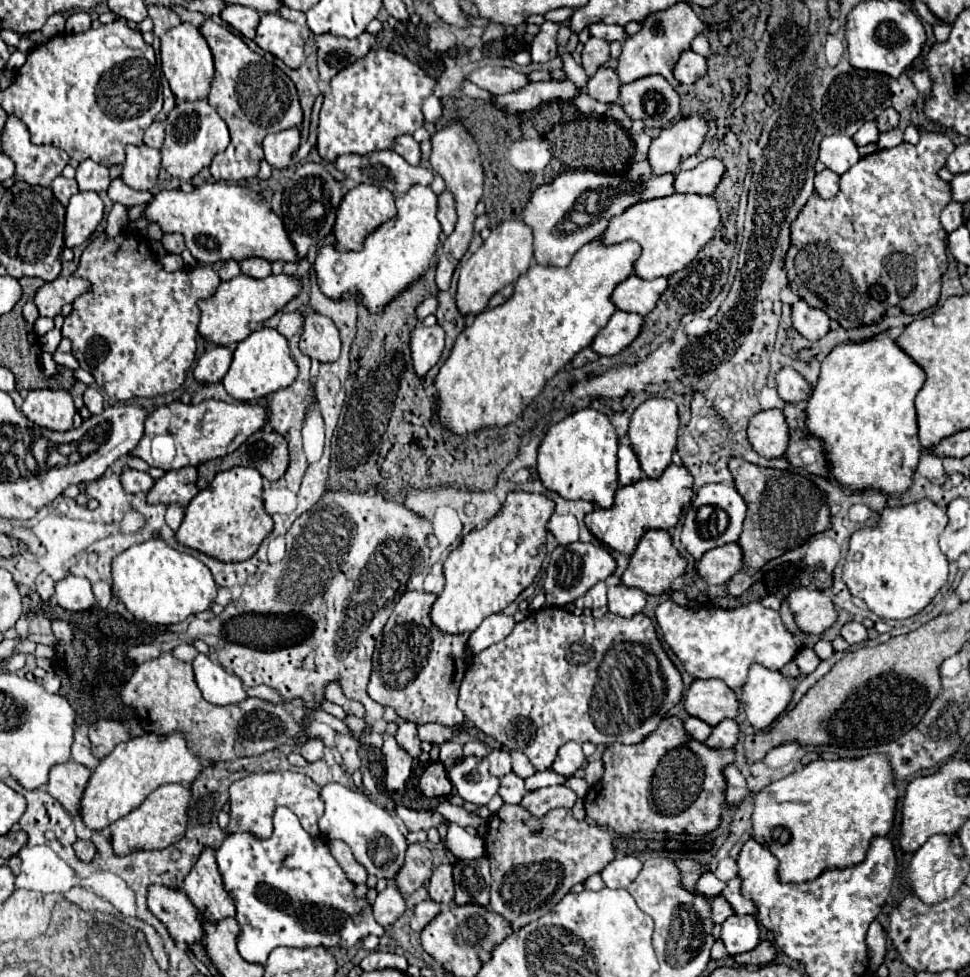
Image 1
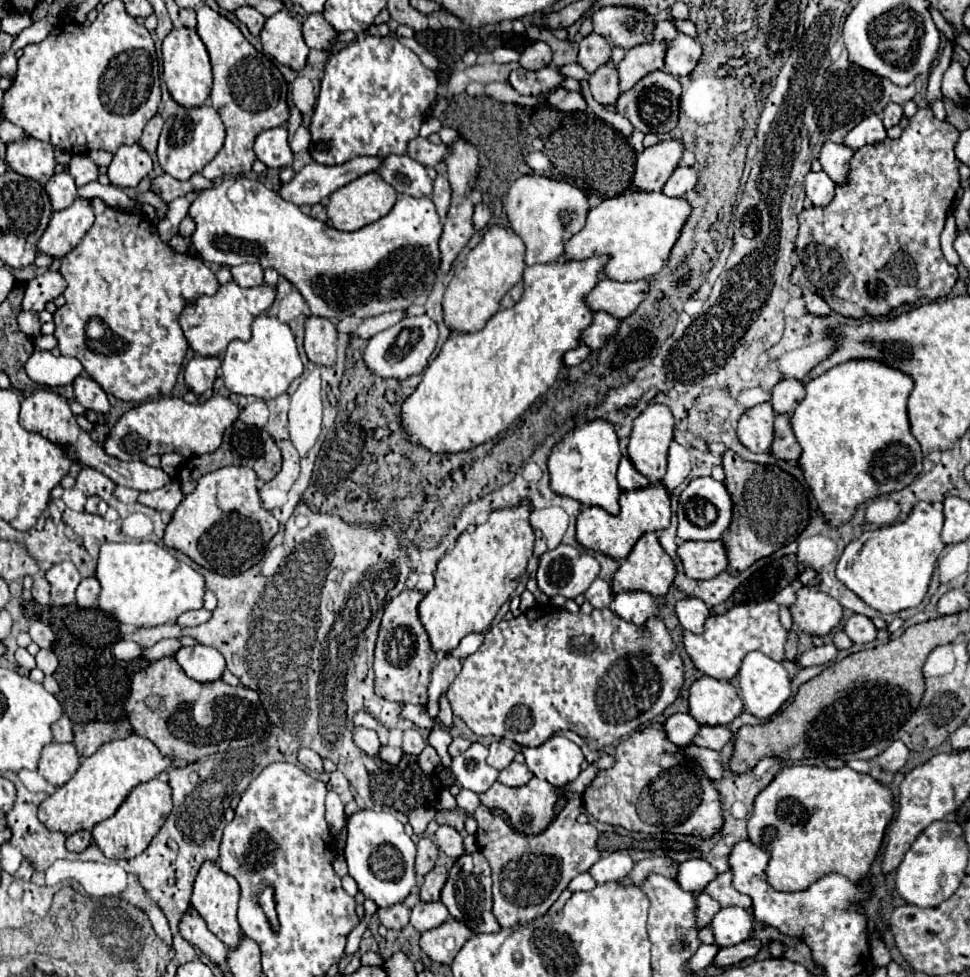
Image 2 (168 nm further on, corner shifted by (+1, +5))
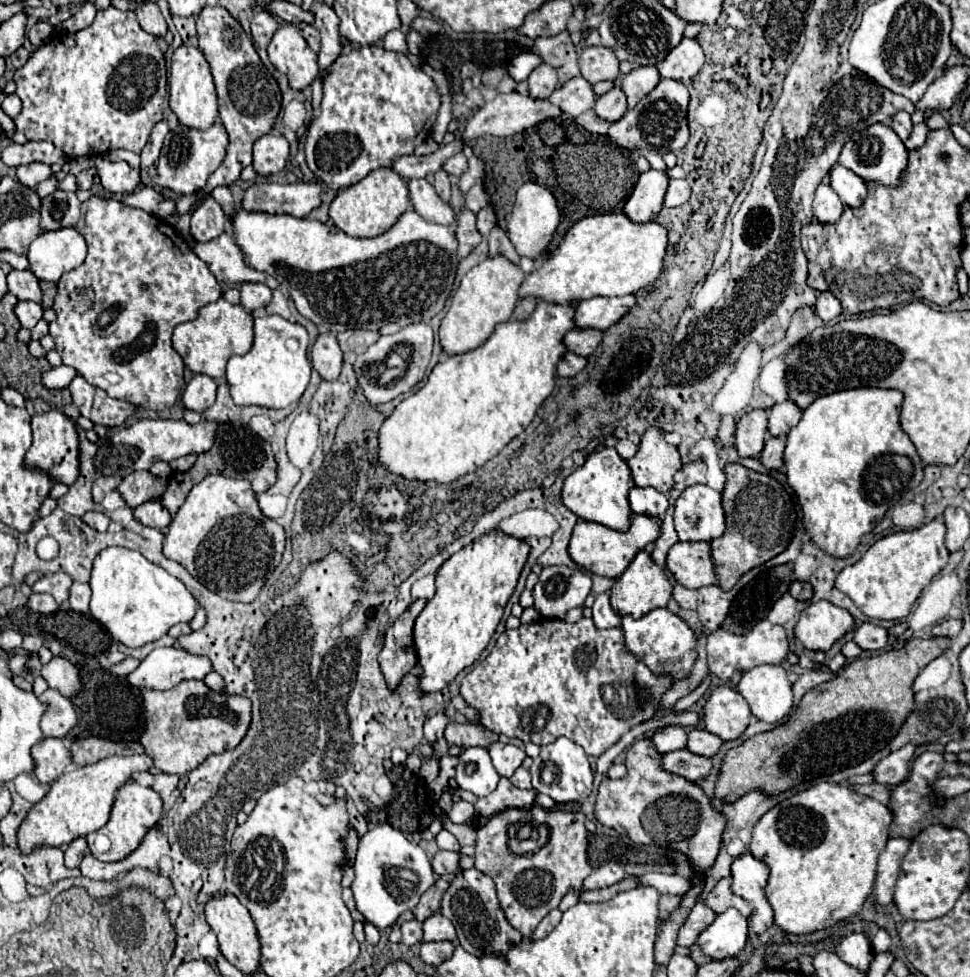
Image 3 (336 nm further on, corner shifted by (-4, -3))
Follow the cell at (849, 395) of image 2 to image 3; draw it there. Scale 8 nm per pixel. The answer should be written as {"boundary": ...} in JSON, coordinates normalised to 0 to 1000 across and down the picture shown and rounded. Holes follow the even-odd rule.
{"boundary":[[[881,396],[842,406],[830,421],[826,431],[811,443],[809,480],[811,492],[820,501],[828,519],[828,537],[838,548],[838,556],[859,570],[877,568],[888,550],[900,544],[912,523],[925,517],[937,503],[952,492],[952,472],[935,443],[929,439],[927,423],[931,402],[925,398]]]}

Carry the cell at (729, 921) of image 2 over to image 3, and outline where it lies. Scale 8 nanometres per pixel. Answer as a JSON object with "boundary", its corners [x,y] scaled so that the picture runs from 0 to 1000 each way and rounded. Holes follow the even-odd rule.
{"boundary":[[[749,930],[721,957],[719,967],[735,982],[758,980],[770,965],[770,941],[760,930]]]}

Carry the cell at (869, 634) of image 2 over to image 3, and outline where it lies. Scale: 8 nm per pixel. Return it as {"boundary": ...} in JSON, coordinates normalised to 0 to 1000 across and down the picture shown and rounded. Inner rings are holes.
{"boundary":[[[894,636],[886,644],[881,644],[881,654],[879,656],[888,664],[910,664],[914,660],[914,644]]]}

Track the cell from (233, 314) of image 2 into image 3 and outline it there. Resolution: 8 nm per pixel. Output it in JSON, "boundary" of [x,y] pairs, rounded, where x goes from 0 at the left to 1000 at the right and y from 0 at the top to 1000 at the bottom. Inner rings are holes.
{"boundary":[[[230,304],[205,316],[203,324],[191,329],[178,339],[178,355],[189,365],[191,376],[220,388],[232,386],[232,374],[238,363],[253,363],[261,355],[261,320],[251,312],[238,312]]]}

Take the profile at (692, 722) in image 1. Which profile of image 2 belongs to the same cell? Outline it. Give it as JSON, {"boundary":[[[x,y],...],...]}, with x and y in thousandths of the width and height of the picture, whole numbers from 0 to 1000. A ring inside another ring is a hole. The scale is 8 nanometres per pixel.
{"boundary":[[[697,730],[697,732],[691,732],[685,740],[685,748],[689,752],[689,756],[699,763],[699,765],[705,765],[705,763],[711,763],[713,760],[713,754],[718,752],[718,746],[720,746],[720,738],[711,732],[711,730]]]}

